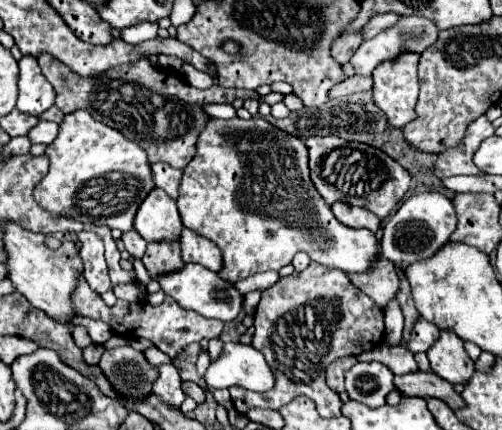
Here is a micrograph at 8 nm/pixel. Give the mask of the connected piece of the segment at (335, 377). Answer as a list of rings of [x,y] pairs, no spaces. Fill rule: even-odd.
[[[347,356],[347,358],[339,358],[339,360],[335,360],[333,364],[327,366],[325,376],[327,376],[327,384],[329,384],[331,390],[335,390],[337,394],[345,392],[345,388],[343,388],[343,380],[345,380],[343,374],[345,374],[345,370],[349,370],[353,364],[357,364],[357,358]]]

